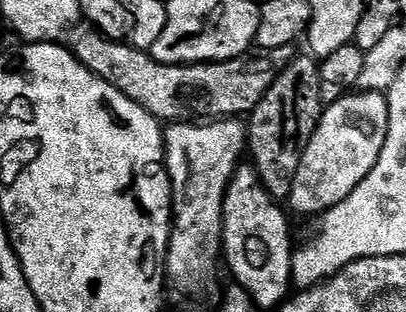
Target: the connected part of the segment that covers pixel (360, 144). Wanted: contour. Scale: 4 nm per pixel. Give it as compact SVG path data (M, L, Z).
M363 90L345 95L338 102L324 107L319 124L311 140L301 153L295 184L287 202L297 214L324 215L343 204L375 168L379 152L387 140L389 127L389 99L376 90Z

